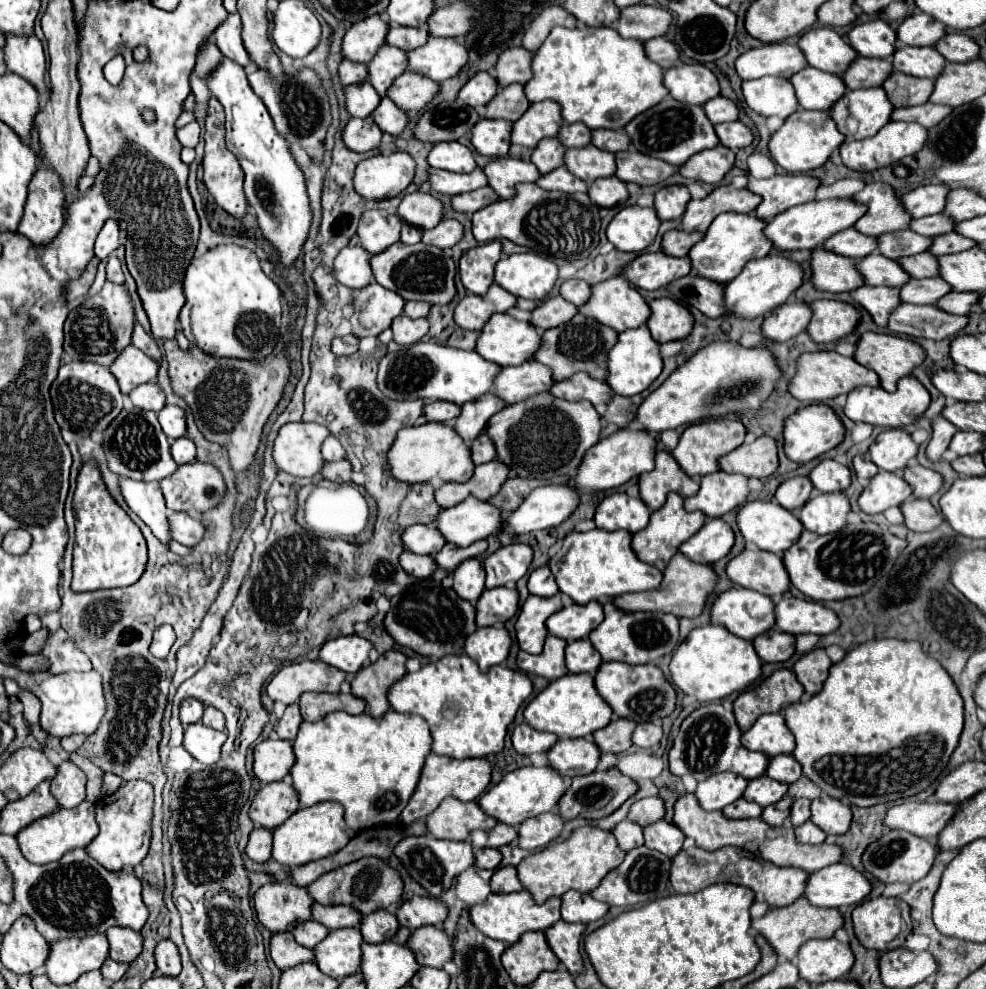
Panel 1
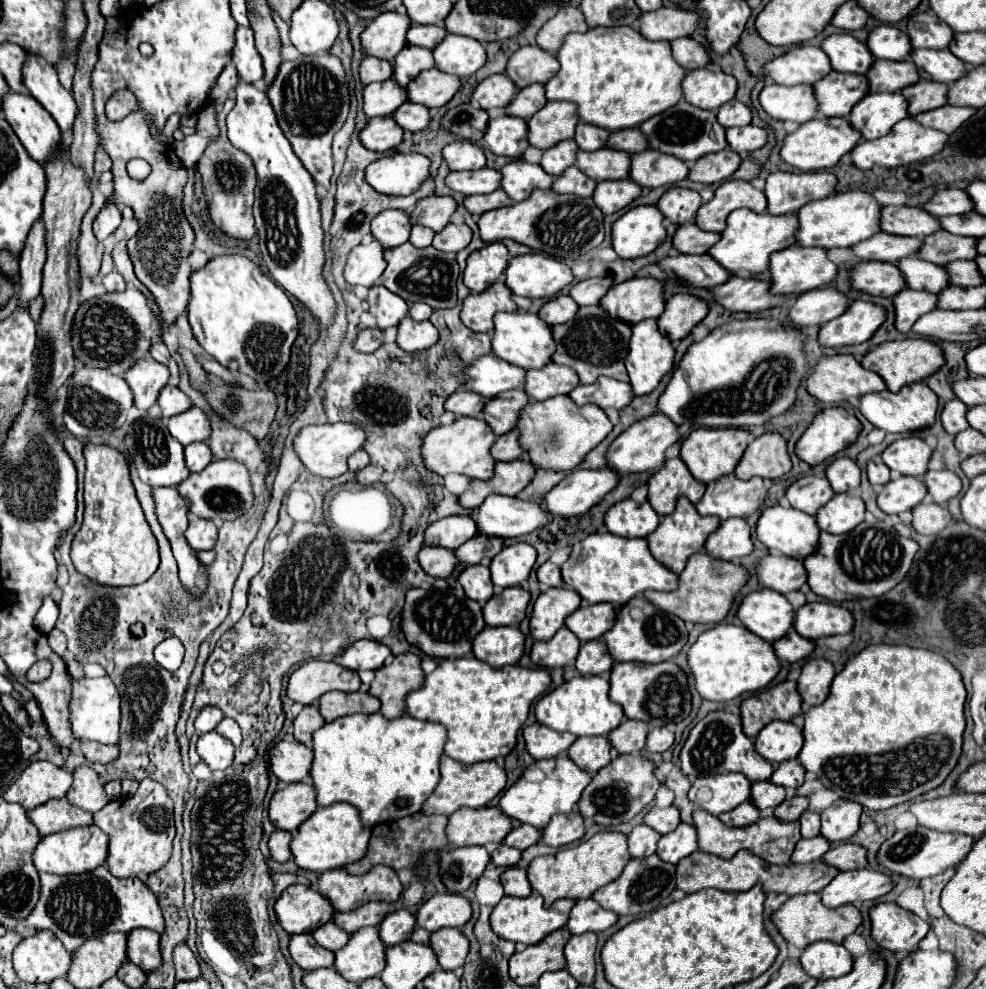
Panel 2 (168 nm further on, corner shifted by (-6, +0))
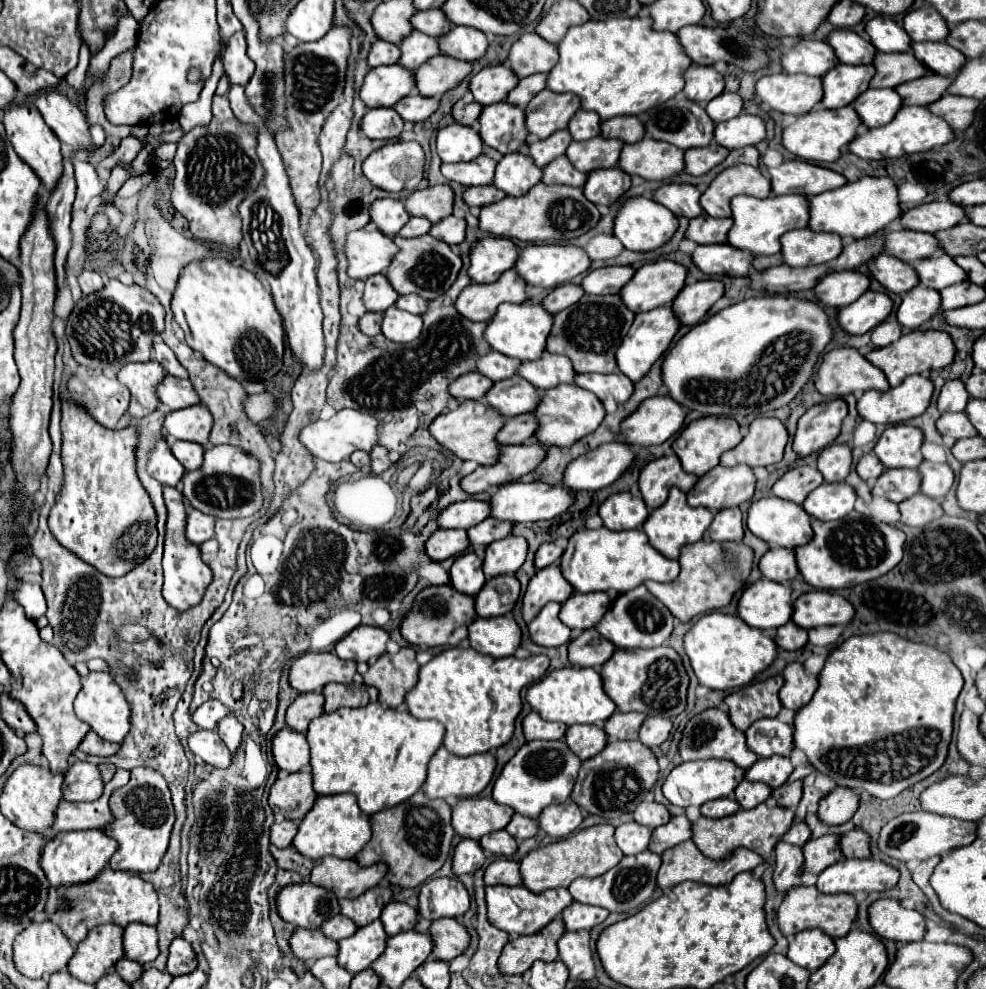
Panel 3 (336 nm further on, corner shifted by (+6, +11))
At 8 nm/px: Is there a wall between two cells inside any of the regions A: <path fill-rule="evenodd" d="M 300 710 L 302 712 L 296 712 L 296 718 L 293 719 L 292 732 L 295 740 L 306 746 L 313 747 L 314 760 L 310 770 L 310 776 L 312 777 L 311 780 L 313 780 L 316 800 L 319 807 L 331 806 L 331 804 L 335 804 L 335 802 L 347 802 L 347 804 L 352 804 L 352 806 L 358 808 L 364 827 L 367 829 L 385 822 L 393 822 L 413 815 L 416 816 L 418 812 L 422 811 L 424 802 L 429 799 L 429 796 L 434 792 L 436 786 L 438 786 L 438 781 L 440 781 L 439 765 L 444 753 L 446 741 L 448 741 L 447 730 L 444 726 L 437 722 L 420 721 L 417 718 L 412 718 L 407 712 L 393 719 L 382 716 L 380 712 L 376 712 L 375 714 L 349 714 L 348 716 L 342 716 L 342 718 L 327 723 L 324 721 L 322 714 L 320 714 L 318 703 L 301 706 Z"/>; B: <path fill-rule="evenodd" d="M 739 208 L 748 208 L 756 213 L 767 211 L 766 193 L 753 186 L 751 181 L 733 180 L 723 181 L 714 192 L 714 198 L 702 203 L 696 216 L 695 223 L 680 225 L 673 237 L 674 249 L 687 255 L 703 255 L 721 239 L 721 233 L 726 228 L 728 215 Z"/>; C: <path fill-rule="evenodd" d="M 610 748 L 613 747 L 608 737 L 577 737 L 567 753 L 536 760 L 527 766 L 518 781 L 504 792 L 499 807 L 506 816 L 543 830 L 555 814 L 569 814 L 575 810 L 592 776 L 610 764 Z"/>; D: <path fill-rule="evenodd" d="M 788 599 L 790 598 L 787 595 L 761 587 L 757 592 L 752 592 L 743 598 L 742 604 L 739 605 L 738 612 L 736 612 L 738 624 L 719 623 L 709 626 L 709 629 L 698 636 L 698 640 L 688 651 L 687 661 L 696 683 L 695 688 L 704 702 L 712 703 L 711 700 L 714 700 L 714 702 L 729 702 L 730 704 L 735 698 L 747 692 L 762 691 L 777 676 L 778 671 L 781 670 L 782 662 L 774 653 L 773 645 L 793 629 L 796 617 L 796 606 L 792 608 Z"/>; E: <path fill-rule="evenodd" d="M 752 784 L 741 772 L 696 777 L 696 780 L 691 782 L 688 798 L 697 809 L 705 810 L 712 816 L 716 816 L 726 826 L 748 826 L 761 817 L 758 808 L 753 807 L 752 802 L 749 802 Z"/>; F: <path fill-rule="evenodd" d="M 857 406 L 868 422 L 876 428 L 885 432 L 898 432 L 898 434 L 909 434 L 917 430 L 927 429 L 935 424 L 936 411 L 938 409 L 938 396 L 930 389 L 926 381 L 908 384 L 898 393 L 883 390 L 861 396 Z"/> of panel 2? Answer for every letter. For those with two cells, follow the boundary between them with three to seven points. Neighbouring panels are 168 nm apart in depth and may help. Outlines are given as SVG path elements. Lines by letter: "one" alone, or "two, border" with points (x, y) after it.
A: two, border (327, 723), (312, 735), (313, 746)
B: two, border (695, 222), (701, 229), (718, 231), (720, 233)
C: two, border (567, 753), (579, 767), (591, 776)
D: two, border (738, 624), (743, 624), (772, 645)
E: two, border (748, 800), (746, 799), (732, 809), (716, 816)
F: one

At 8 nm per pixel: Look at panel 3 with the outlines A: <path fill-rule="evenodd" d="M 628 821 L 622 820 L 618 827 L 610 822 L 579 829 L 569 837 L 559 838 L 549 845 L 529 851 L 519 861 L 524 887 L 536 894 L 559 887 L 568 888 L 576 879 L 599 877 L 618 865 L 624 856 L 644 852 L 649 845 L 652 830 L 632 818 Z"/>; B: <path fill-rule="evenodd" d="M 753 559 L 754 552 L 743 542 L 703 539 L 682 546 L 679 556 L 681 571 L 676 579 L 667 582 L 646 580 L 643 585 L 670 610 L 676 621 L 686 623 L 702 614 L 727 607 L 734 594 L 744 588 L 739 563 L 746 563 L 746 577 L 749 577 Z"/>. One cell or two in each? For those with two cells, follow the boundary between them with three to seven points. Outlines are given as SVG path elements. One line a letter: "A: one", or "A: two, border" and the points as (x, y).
A: two, border (615, 827), (613, 839), (624, 855)
B: one

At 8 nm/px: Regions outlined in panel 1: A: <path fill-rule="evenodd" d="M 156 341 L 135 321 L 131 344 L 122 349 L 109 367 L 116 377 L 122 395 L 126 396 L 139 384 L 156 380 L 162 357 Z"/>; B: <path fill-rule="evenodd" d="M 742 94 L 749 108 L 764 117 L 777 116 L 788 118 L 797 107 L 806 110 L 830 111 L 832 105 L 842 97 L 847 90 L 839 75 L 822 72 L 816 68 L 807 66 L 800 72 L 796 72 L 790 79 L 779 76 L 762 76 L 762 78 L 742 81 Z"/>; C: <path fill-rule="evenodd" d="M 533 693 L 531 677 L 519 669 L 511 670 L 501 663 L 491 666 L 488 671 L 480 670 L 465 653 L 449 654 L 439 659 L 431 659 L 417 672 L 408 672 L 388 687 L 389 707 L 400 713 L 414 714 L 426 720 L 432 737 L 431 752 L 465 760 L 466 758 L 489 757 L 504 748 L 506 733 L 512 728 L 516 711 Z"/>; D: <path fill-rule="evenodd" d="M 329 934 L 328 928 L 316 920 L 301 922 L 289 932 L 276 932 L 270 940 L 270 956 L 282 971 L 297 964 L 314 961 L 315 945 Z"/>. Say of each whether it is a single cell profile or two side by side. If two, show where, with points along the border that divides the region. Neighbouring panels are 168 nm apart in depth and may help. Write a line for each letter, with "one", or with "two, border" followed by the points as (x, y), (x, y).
A: two, border (131, 344), (141, 349), (158, 363)
B: two, border (789, 79), (795, 93), (799, 106)
C: one
D: two, border (291, 931), (290, 934), (294, 939), (312, 949)

